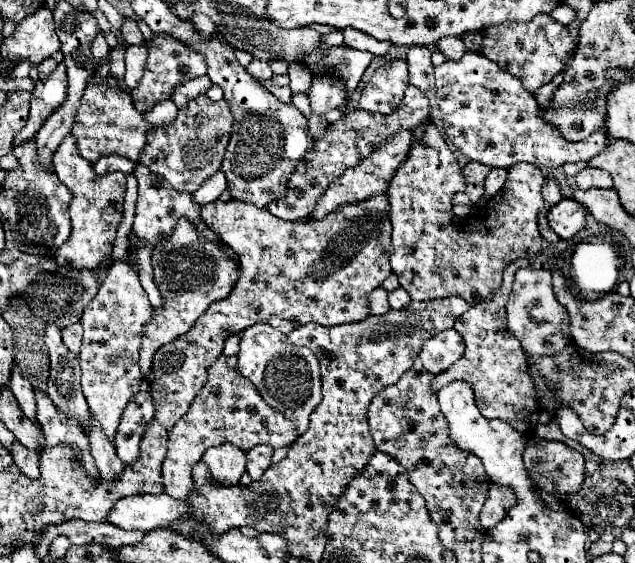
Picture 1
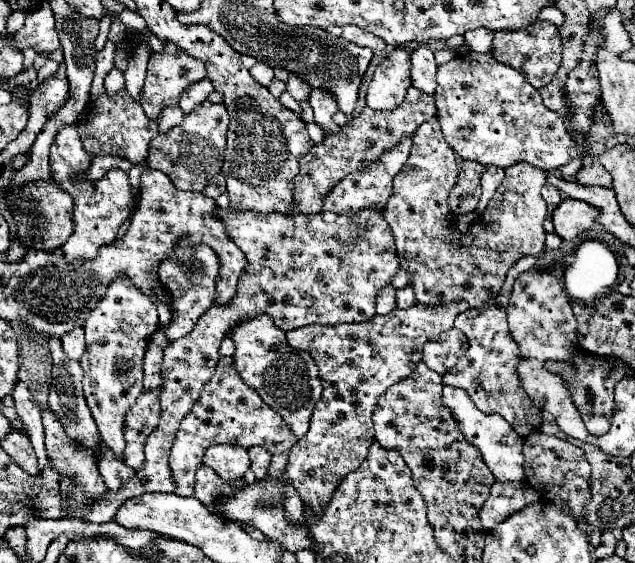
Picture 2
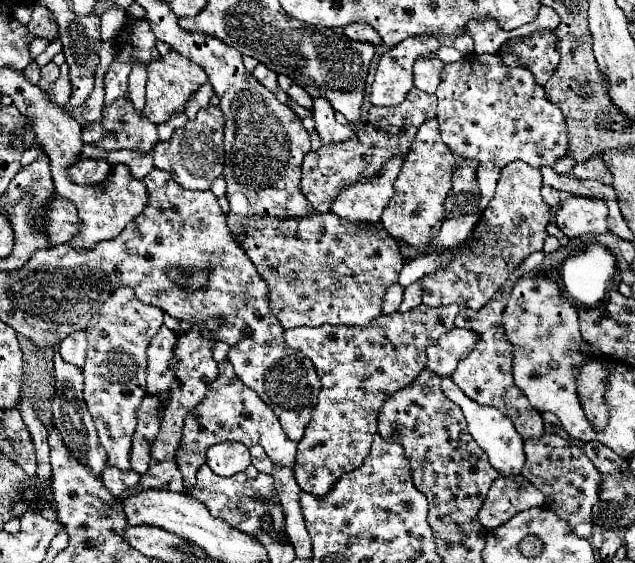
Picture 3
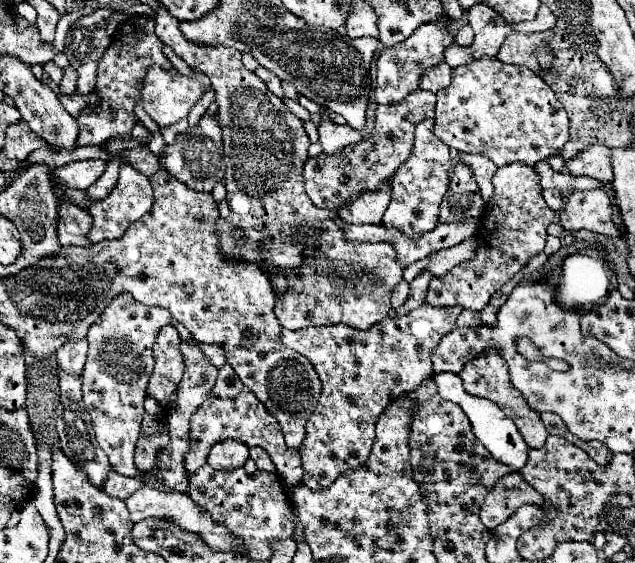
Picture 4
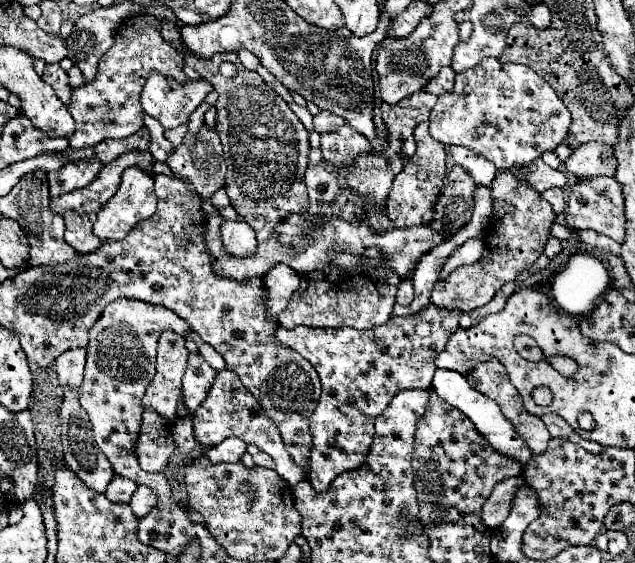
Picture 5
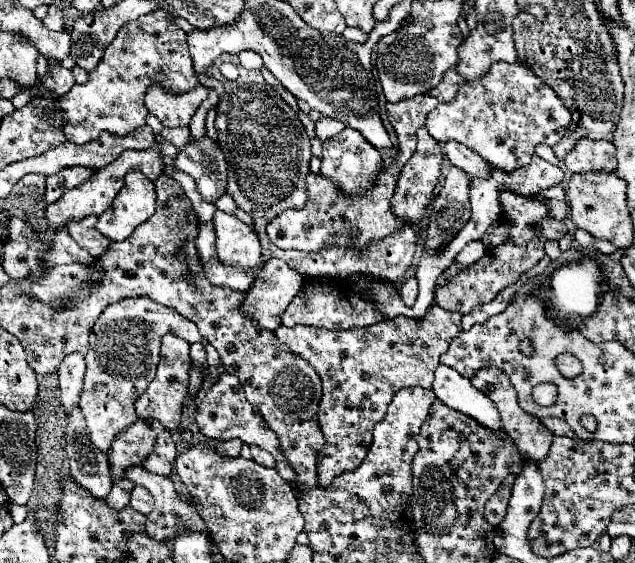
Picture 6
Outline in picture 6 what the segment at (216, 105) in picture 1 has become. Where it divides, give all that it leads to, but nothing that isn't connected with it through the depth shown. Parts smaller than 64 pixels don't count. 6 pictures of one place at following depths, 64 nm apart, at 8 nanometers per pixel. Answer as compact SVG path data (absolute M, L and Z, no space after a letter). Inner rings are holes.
M202 136L200 140L188 140L186 148L178 152L174 168L194 178L198 192L204 200L214 202L226 192L226 160L216 140Z

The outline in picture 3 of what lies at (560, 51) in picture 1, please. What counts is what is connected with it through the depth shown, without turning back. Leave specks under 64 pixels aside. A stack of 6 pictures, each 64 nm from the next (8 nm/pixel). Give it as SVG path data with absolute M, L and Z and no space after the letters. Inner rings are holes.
M536 30L528 36L522 36L518 44L510 46L510 52L518 56L522 68L530 68L534 80L540 86L550 80L560 60L560 54L556 52L556 36L552 30Z

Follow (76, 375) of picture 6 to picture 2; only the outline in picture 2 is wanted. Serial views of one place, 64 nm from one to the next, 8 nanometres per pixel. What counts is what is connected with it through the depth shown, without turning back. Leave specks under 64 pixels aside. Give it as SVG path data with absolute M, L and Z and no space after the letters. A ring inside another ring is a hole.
M74 328L72 332L64 334L62 336L62 346L64 346L64 352L68 354L70 360L78 360L82 354L84 354L84 330L82 328Z

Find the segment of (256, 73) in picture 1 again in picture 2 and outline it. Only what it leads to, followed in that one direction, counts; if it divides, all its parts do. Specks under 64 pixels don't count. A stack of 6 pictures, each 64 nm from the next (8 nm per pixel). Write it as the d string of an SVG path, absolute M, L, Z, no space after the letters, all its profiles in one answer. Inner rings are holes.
M256 62L252 68L250 68L250 74L254 76L256 82L260 82L262 86L270 86L272 82L272 68L264 62Z

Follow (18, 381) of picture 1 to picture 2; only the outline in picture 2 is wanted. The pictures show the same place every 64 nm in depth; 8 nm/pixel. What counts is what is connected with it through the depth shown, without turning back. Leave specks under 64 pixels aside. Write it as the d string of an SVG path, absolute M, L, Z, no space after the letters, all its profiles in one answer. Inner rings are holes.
M20 380L16 382L16 388L12 390L14 402L16 402L16 410L18 416L24 420L24 424L28 424L28 438L34 446L34 452L38 456L40 468L44 468L44 464L48 464L48 454L46 454L46 446L44 446L44 428L42 428L42 416L40 416L40 406L34 400L34 396L30 394L30 390L26 388L26 384L22 384Z

